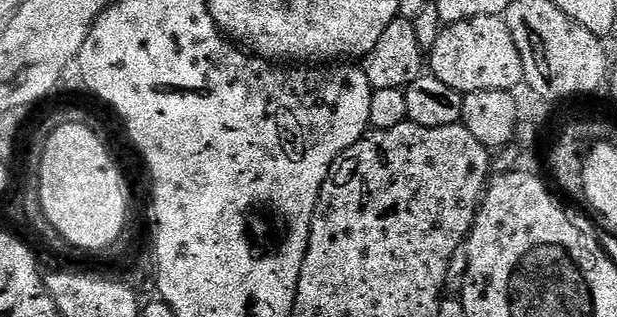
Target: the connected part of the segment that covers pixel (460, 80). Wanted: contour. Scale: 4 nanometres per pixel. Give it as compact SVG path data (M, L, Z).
M501 16L467 18L454 24L444 25L440 30L442 32L433 40L433 49L430 52L428 49L427 52L428 71L435 78L439 78L439 82L447 82L447 86L462 94L475 90L513 90L516 89L517 83L519 85L522 83L521 55L519 50L515 50L515 42Z

